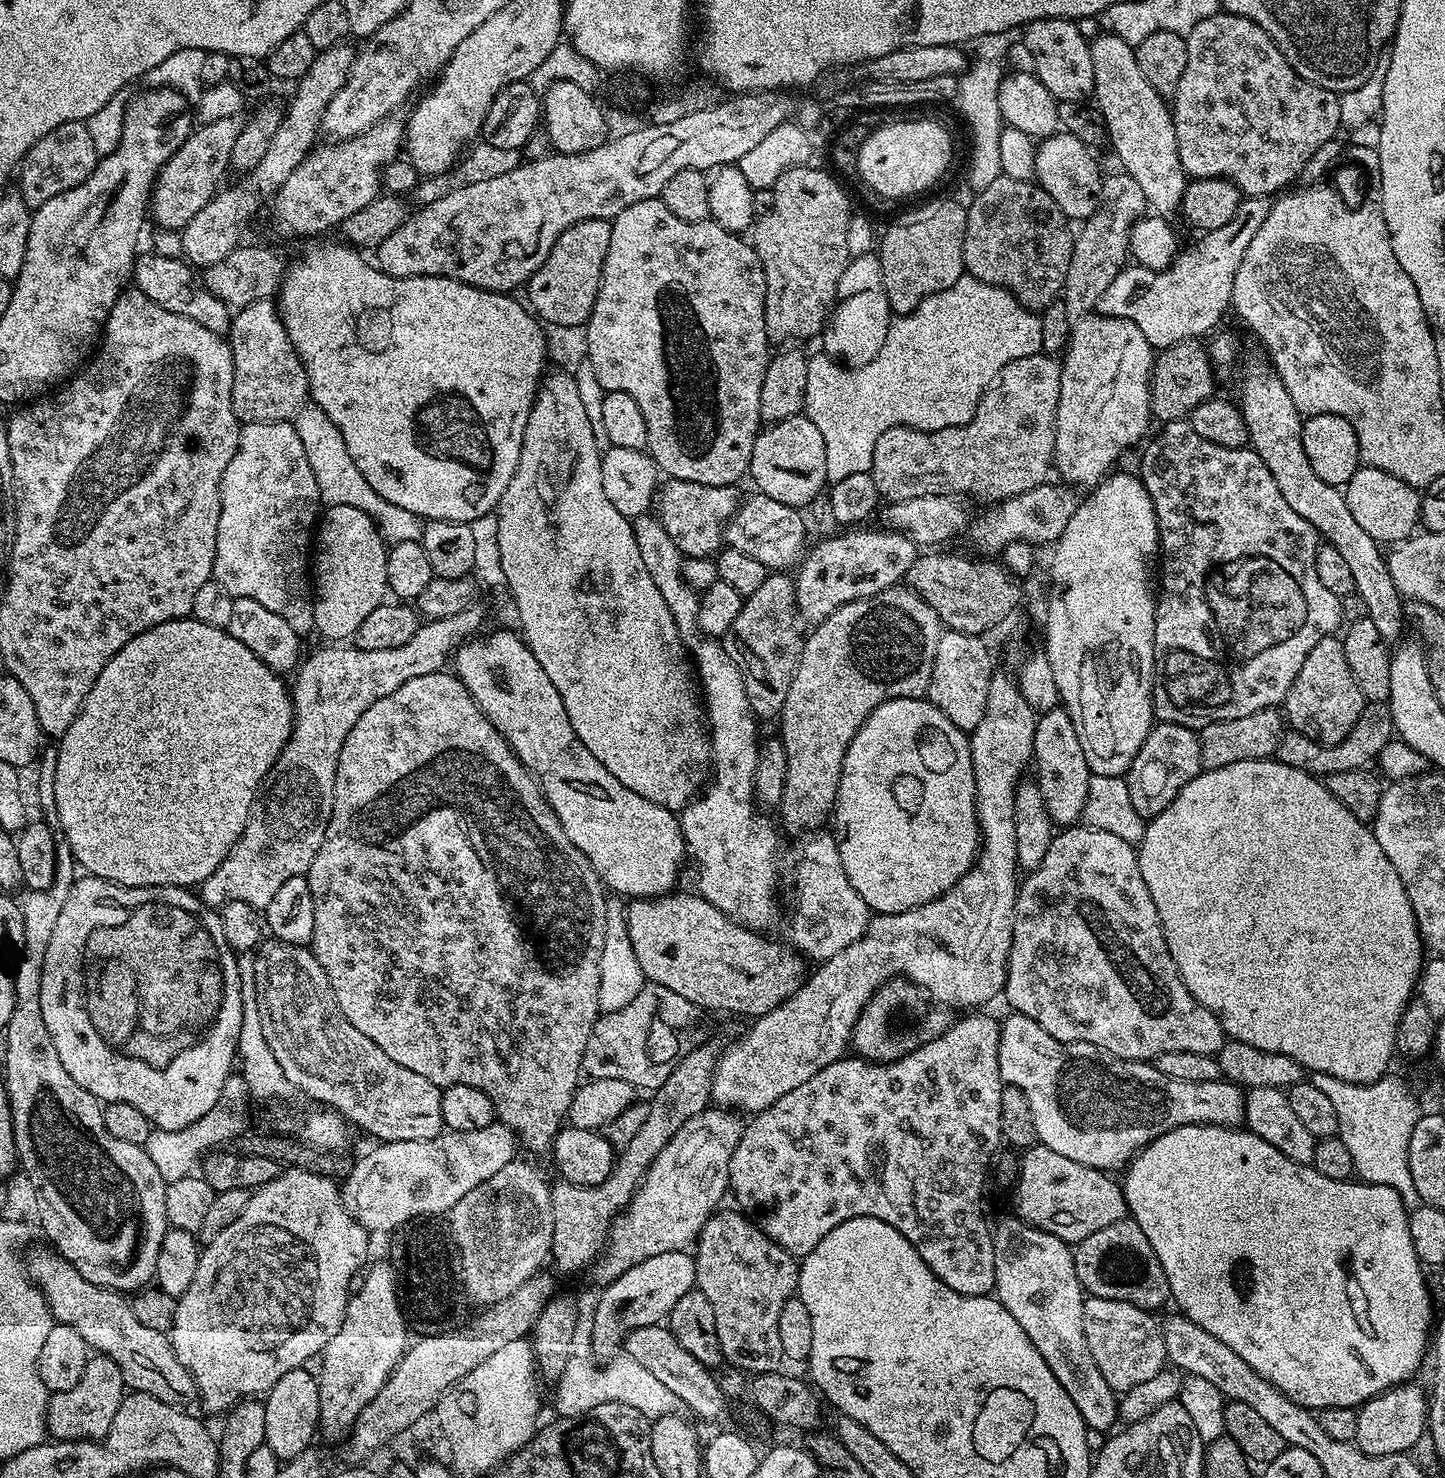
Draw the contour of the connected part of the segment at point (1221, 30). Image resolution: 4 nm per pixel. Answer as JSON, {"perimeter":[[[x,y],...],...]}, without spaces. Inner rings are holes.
{"perimeter":[[[1221,10],[1215,12],[1210,18],[1202,18],[1202,22],[1198,22],[1198,24],[1194,25],[1193,29],[1188,32],[1186,39],[1188,41],[1186,70],[1182,70],[1182,78],[1178,78],[1176,94],[1171,97],[1170,100],[1172,125],[1174,126],[1174,134],[1178,142],[1178,158],[1182,164],[1185,177],[1205,180],[1206,178],[1219,176],[1229,180],[1235,188],[1239,188],[1245,197],[1275,197],[1281,190],[1289,187],[1287,184],[1290,183],[1295,176],[1299,177],[1301,173],[1303,173],[1304,165],[1307,164],[1309,158],[1311,158],[1323,144],[1333,140],[1337,135],[1335,133],[1336,131],[1341,131],[1339,95],[1330,90],[1326,90],[1322,86],[1314,86],[1300,77],[1300,75],[1292,69],[1290,62],[1286,62],[1286,58],[1280,53],[1278,46],[1274,46],[1274,42],[1266,34],[1266,30],[1262,30],[1262,26],[1250,22],[1250,18],[1242,18],[1241,16],[1235,16],[1234,14]]]}

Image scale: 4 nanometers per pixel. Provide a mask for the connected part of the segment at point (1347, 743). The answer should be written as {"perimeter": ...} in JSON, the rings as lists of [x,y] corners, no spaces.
{"perimeter":[[[1372,702],[1365,707],[1364,713],[1358,718],[1354,730],[1340,744],[1315,744],[1300,732],[1285,731],[1280,737],[1278,759],[1283,764],[1301,768],[1317,778],[1327,778],[1335,772],[1346,770],[1367,769],[1377,759],[1379,752],[1387,743],[1394,739],[1392,716],[1388,712],[1387,703]]]}

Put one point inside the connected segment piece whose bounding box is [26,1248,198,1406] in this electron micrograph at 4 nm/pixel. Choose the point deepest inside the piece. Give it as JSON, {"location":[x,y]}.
{"location":[107,1323]}

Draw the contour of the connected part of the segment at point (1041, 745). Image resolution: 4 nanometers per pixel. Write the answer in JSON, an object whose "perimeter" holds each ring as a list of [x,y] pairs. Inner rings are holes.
{"perimeter":[[[1051,708],[1037,719],[1032,754],[1034,772],[1036,768],[1034,780],[1045,799],[1046,810],[1053,825],[1075,825],[1084,815],[1090,773],[1086,754],[1082,754],[1082,742],[1078,742],[1078,730],[1074,730],[1074,722],[1065,708]]]}

